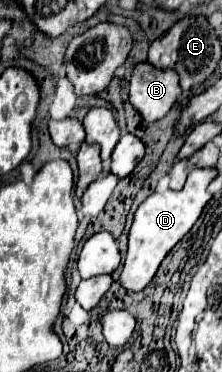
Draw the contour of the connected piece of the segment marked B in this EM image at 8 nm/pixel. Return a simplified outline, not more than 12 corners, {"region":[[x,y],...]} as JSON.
{"region":[[137,64],[129,102],[145,122],[181,94],[175,70]]}

